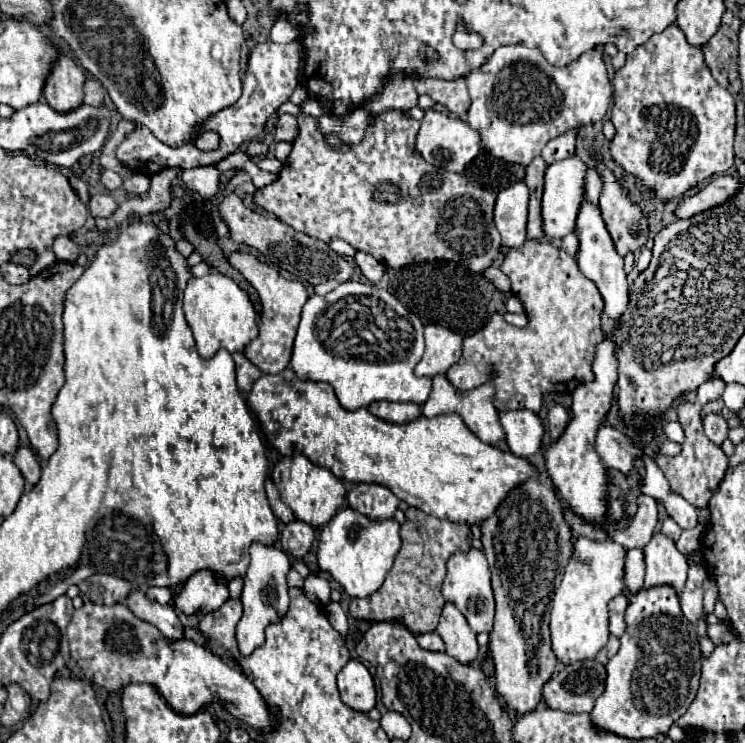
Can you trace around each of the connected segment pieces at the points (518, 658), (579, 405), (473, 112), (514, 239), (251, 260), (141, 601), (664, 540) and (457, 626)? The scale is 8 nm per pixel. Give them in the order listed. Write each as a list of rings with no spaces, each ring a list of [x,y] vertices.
[[[528,479],[502,501],[490,519],[482,523],[482,543],[484,555],[490,563],[492,589],[496,597],[496,623],[490,631],[490,653],[496,665],[496,693],[518,713],[518,695],[542,695],[542,687],[552,677],[557,664],[550,647],[548,621],[526,621],[522,623],[522,629],[518,629],[518,615],[546,615],[546,611],[552,611],[556,583],[562,581],[564,569],[572,555],[570,527],[564,521],[562,501],[542,481]]]
[[[604,339],[598,345],[598,355],[594,359],[594,375],[596,379],[590,383],[580,385],[572,395],[572,421],[568,423],[566,431],[558,441],[554,441],[546,451],[546,465],[548,473],[552,477],[552,483],[558,489],[560,499],[578,515],[582,515],[590,523],[600,523],[606,513],[606,495],[608,495],[608,477],[606,477],[606,465],[594,451],[594,435],[598,433],[598,427],[602,425],[610,401],[614,397],[614,379],[616,379],[616,359],[614,359],[614,343],[610,339]]]
[[[506,45],[498,47],[484,65],[480,65],[476,71],[470,71],[464,79],[472,97],[466,123],[480,133],[482,149],[492,157],[524,167],[542,153],[550,139],[568,133],[574,127],[604,119],[612,101],[612,85],[602,59],[602,49],[586,51],[566,67],[554,67],[538,49],[530,49],[526,45]]]
[[[524,181],[514,183],[498,193],[494,205],[494,225],[500,231],[502,245],[512,249],[526,241],[528,187]]]
[[[234,251],[226,259],[258,291],[260,303],[262,303],[262,317],[260,317],[260,323],[258,323],[258,337],[244,349],[244,355],[262,373],[278,373],[278,371],[286,369],[288,363],[290,363],[292,343],[294,343],[294,335],[296,335],[296,329],[298,329],[298,323],[300,323],[300,313],[302,313],[302,307],[308,299],[306,287],[300,281],[284,279],[276,268],[258,261],[250,253]]]
[[[132,591],[126,599],[126,605],[140,619],[156,625],[166,635],[166,639],[170,639],[170,641],[184,639],[184,627],[182,627],[178,615],[174,613],[172,605],[162,607],[158,603],[150,603],[150,599],[146,599],[146,595],[142,591]]]
[[[654,533],[642,551],[646,561],[644,587],[656,587],[658,583],[674,583],[674,587],[682,591],[686,583],[688,563],[686,557],[676,549],[676,543],[664,533]]]
[[[446,603],[440,615],[440,623],[436,627],[440,637],[444,639],[446,653],[460,663],[472,663],[478,655],[476,633],[470,629],[466,617],[452,605]]]

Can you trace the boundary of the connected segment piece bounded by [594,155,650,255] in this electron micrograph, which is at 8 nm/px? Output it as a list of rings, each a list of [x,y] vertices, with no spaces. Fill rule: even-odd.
[[[594,155],[594,159],[600,163],[598,165],[598,175],[602,179],[602,191],[600,191],[600,211],[602,211],[602,217],[604,217],[604,223],[606,223],[606,229],[610,231],[612,239],[614,239],[614,245],[616,245],[616,251],[620,255],[626,255],[628,251],[638,251],[646,241],[648,241],[648,235],[650,235],[650,227],[648,227],[648,217],[644,215],[644,211],[630,199],[630,195],[626,195],[618,183],[618,179],[614,177],[614,173],[602,165],[602,159],[600,155]]]

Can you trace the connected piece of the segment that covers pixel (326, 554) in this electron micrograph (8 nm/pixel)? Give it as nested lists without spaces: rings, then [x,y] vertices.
[[[344,507],[320,531],[318,567],[332,573],[350,597],[366,597],[384,583],[400,551],[400,525],[396,519],[372,521],[366,515]]]

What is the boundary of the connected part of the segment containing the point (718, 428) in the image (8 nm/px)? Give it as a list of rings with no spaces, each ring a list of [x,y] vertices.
[[[716,413],[706,415],[706,419],[704,419],[704,433],[706,433],[706,437],[708,437],[712,443],[720,445],[720,443],[726,439],[726,435],[728,435],[726,419],[724,419],[722,415],[716,415]]]

